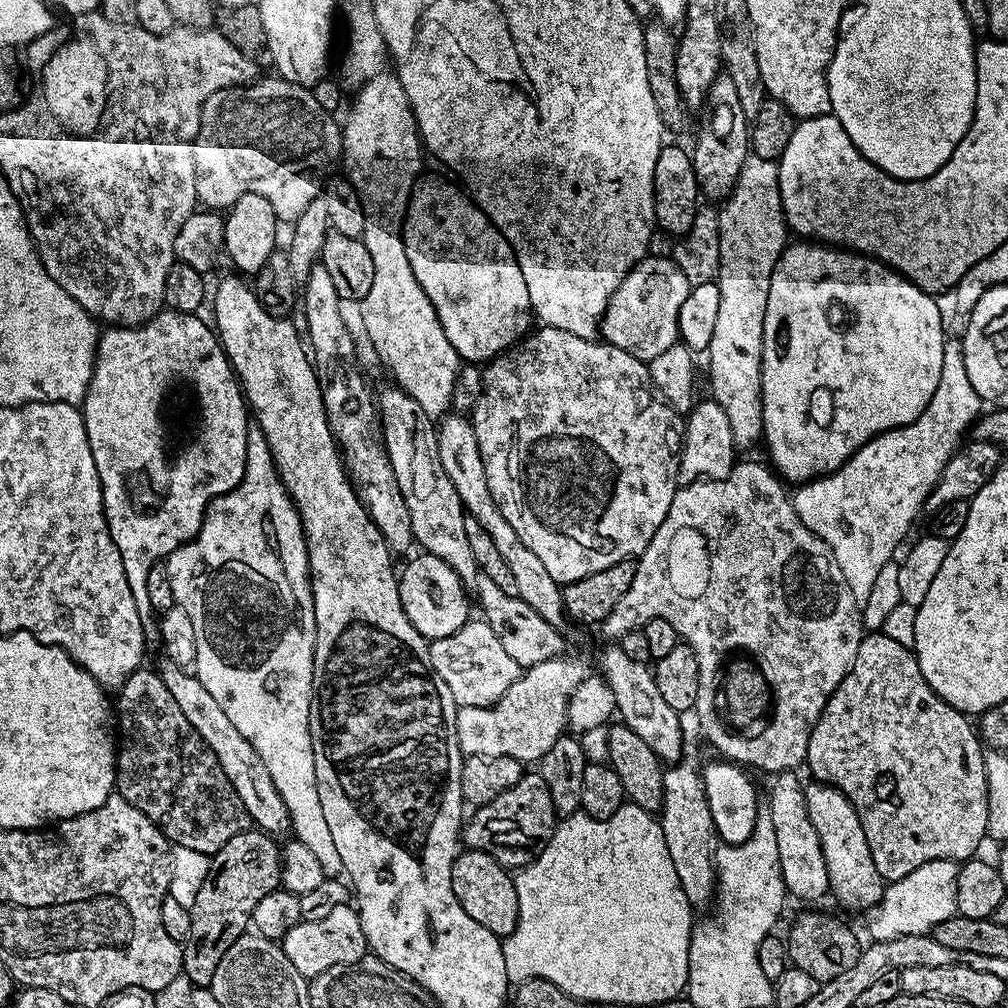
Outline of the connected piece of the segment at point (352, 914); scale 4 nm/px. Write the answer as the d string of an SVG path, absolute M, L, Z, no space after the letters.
M340 904L314 920L301 920L294 925L282 941L284 953L294 962L294 970L305 978L311 978L334 966L346 966L363 960L369 951L366 934L362 930L359 911L355 907Z

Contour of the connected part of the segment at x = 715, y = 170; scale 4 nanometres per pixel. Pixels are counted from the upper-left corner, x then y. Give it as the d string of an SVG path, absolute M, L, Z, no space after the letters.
M727 74L717 76L706 97L707 108L708 121L696 140L696 149L691 149L690 155L701 197L708 202L724 202L738 186L744 163L750 154L750 121L742 110L742 102L738 102L734 78Z

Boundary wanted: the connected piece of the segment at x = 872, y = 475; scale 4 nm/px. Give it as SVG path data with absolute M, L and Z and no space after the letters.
M945 339L942 350L942 378L938 382L938 390L934 390L934 398L930 398L930 406L926 406L926 410L922 410L922 414L918 414L914 422L884 432L863 444L838 470L800 484L804 490L802 522L811 532L818 534L822 542L826 542L857 604L862 606L866 598L870 598L870 590L878 578L878 573L882 571L882 566L886 566L886 562L893 559L892 551L904 539L909 539L908 531L911 530L912 523L919 518L920 511L925 511L928 496L934 490L946 462L962 443L960 435L969 431L981 412L982 401L978 398L974 386L970 386L970 377L967 376L966 366L962 362L959 339Z

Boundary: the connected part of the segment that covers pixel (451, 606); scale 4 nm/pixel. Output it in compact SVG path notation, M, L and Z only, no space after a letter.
M427 554L413 555L408 566L399 573L400 597L402 610L406 610L406 618L410 618L410 626L418 630L424 639L431 642L438 638L446 638L467 624L470 619L468 613L468 592L464 581L442 562L442 558L434 558Z

